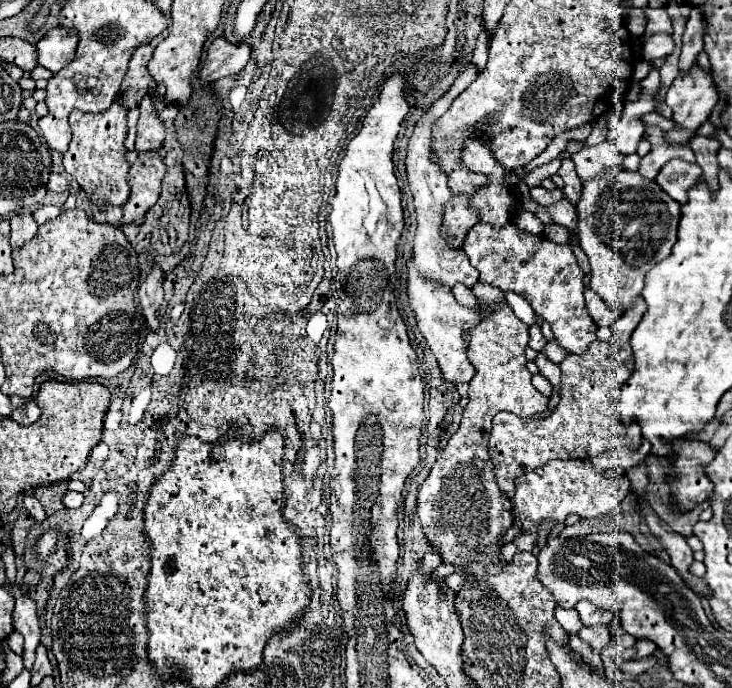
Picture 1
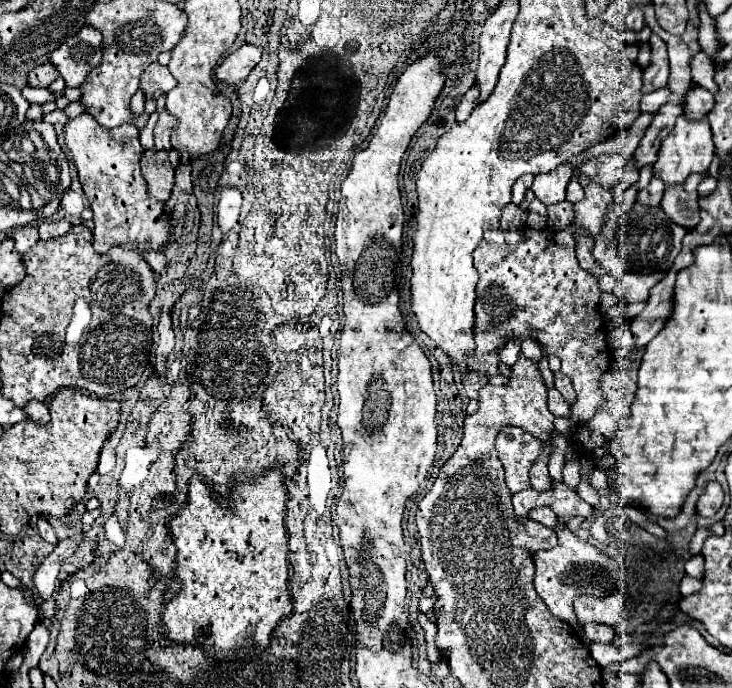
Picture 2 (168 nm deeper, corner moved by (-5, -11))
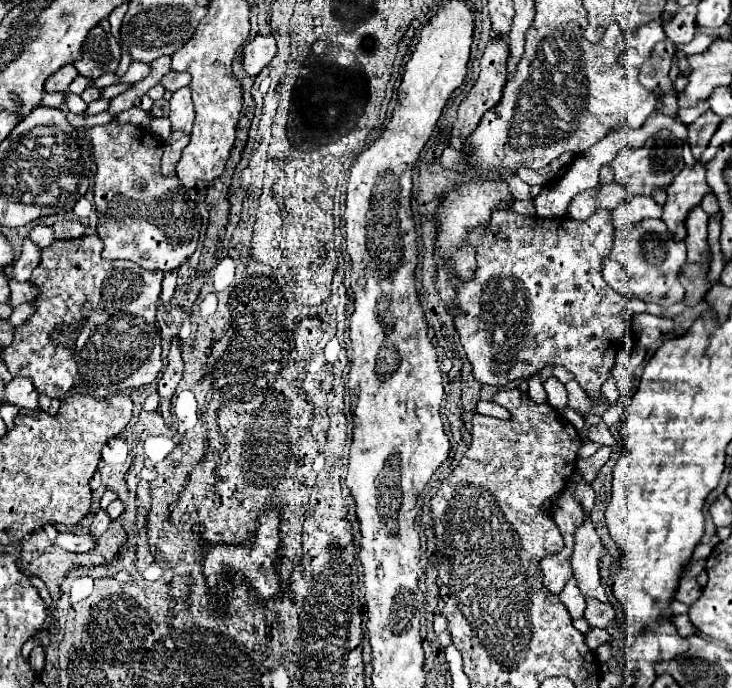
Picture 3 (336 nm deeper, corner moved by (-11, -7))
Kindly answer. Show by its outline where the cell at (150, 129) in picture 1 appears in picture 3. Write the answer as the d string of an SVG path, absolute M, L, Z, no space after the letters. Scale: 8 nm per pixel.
M180 88L176 94L172 94L170 100L170 122L172 130L190 132L194 124L194 104L190 88Z

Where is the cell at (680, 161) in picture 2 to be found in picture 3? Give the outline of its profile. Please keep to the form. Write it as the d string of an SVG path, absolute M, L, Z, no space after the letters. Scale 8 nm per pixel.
M696 164L694 168L684 168L672 186L666 190L668 200L664 204L664 214L662 222L668 228L668 234L674 240L684 240L686 238L686 224L684 220L688 218L688 212L696 206L700 206L702 198L710 194L712 188L706 184L706 172L704 164Z

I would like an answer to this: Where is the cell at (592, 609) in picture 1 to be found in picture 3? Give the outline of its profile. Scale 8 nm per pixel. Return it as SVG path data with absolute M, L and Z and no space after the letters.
M584 514L584 522L576 526L576 532L574 532L574 554L570 564L582 594L596 598L600 602L608 602L608 596L600 578L602 556L606 556L606 550L594 530L590 514Z

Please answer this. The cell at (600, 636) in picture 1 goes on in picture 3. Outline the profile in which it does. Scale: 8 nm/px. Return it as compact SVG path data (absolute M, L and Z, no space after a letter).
M586 598L584 618L588 620L590 626L604 628L614 618L614 608L608 602L600 602L600 600L594 600L594 598Z

